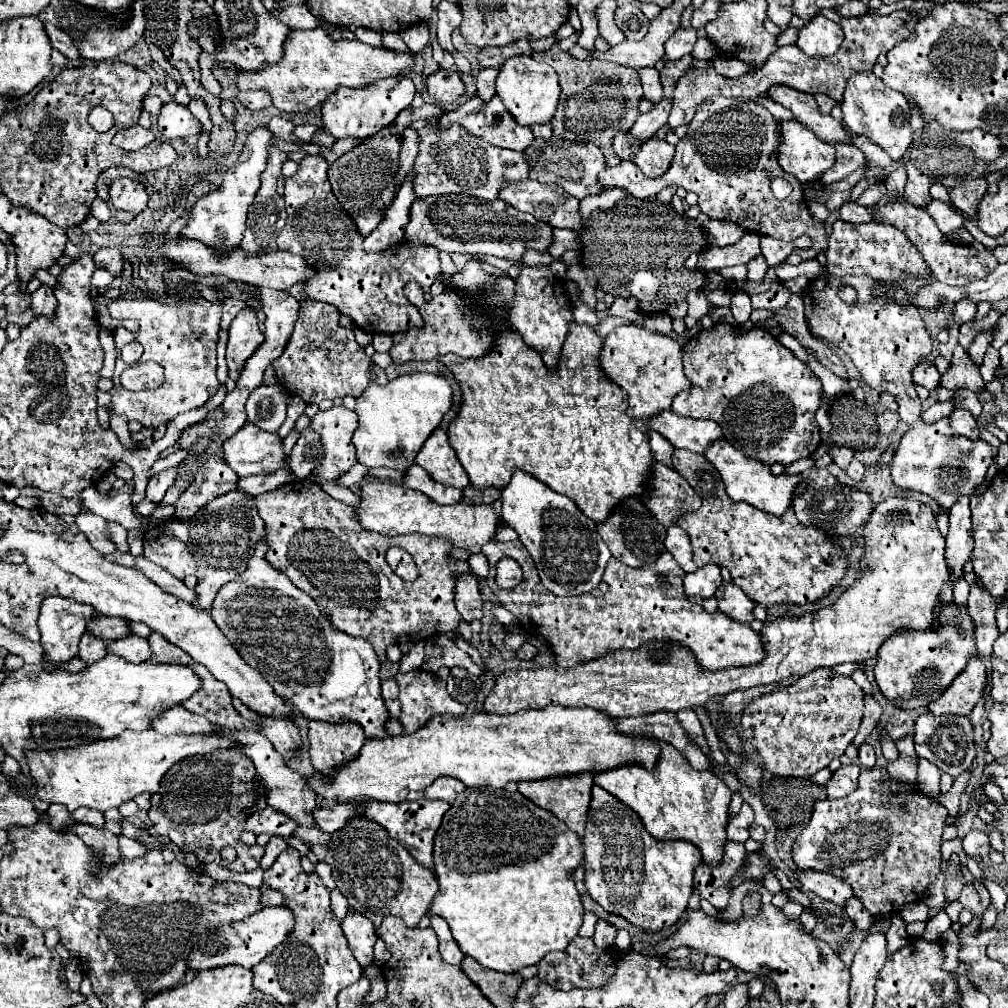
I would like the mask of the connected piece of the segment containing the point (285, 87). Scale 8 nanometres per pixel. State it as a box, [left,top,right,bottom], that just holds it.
[234,27,412,113]

